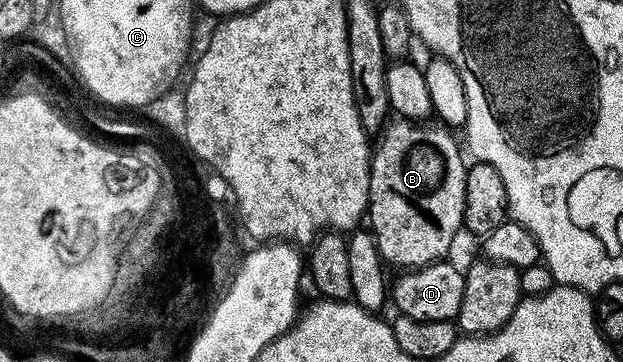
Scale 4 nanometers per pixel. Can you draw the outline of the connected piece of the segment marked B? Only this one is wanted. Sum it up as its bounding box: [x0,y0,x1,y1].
[367,118,469,270]

